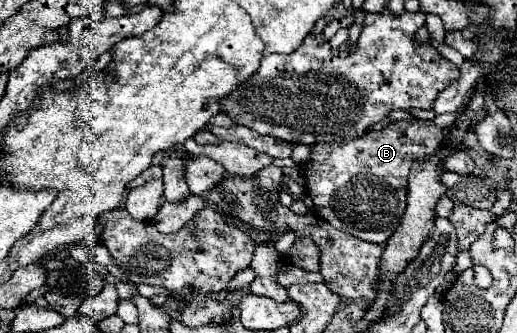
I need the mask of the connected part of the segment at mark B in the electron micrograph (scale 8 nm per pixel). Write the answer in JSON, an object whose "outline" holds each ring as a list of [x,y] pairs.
{"outline":[[[411,120],[411,122],[393,122],[385,126],[383,130],[367,132],[359,140],[351,140],[347,144],[313,144],[311,146],[311,158],[303,166],[303,176],[307,184],[307,192],[315,204],[315,210],[323,220],[327,220],[337,230],[343,230],[359,240],[373,242],[373,244],[385,244],[395,232],[403,208],[407,206],[407,176],[411,170],[413,160],[431,156],[443,138],[443,130],[435,126],[435,122],[429,120]]]}

